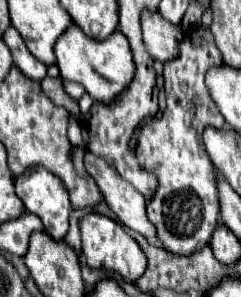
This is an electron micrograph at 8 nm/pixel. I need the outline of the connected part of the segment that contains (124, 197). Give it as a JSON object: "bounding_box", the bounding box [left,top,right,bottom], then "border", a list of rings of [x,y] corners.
{"bounding_box":[84,152,156,242],"border":[[[86,152],[84,166],[86,166],[86,172],[96,180],[98,188],[104,194],[106,204],[114,210],[120,222],[140,232],[146,240],[154,242],[156,228],[152,226],[152,222],[148,222],[144,196],[138,190],[134,190],[128,182],[124,182],[124,178],[120,178],[116,170],[108,166],[108,162],[104,162],[102,158],[96,158],[92,152]]]}

